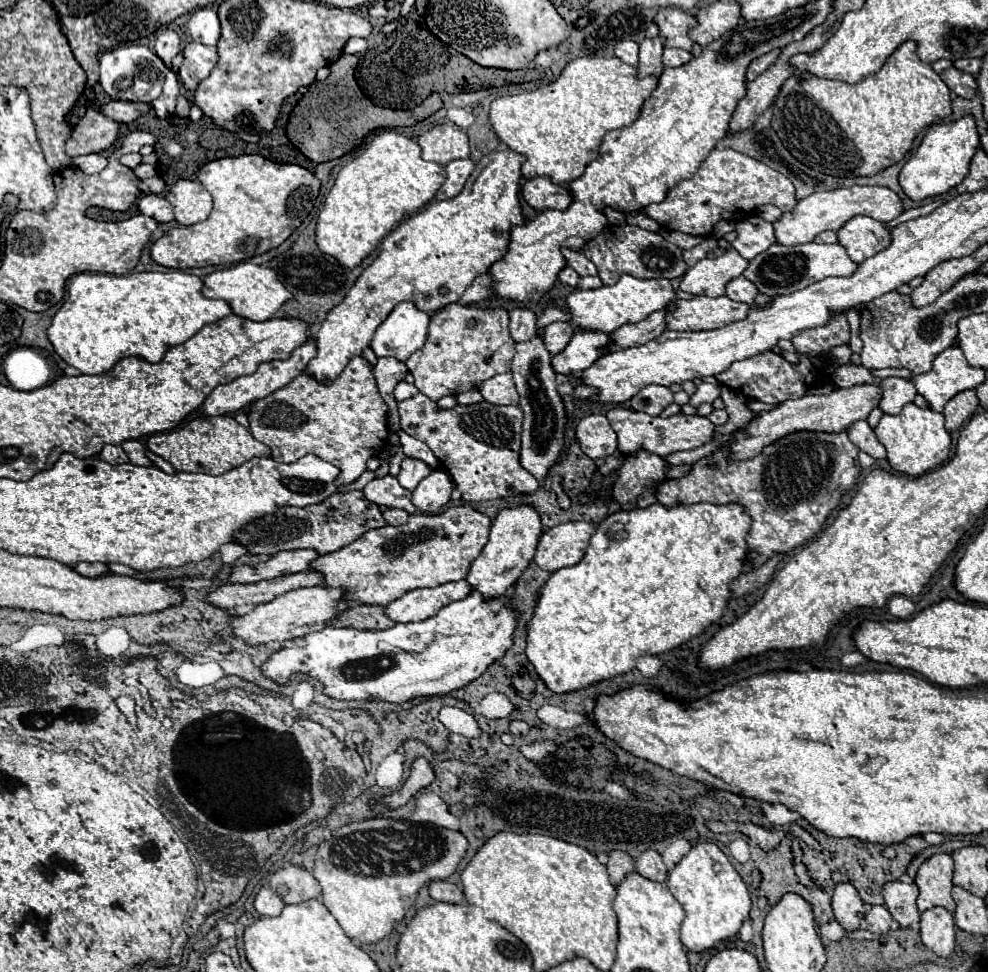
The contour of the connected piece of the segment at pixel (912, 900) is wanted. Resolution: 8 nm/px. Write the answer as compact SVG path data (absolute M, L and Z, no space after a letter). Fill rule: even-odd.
M888 882L882 890L884 904L892 918L902 926L912 926L920 920L920 912L916 908L918 886L906 882Z

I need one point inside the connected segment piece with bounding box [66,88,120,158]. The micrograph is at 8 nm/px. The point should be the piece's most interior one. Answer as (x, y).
(94, 133)

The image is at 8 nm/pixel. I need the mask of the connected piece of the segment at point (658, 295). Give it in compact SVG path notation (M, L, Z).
M624 274L624 276L620 276L620 280L614 286L602 286L596 290L574 290L566 298L566 304L568 304L566 312L572 316L570 322L576 328L610 334L624 324L640 322L648 314L652 314L656 310L664 310L674 298L676 298L676 292L674 292L670 280L666 280L666 278L640 280L640 278Z

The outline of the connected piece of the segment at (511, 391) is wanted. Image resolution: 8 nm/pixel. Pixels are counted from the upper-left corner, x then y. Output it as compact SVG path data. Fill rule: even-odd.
M504 372L486 380L480 388L480 394L490 404L512 404L518 406L518 392L512 382L512 374Z

